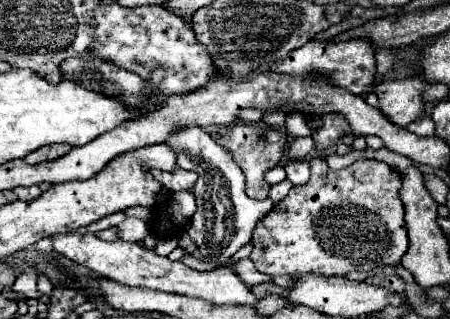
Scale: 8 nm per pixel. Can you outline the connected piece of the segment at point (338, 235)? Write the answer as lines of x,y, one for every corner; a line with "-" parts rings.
322,157
310,159
310,181
292,187
290,193
266,213
254,229
252,263
260,273
298,277
304,273
346,275
352,271
370,271
380,265
398,265
408,251
408,235
404,223
404,205
398,199
402,177
384,161
360,159
340,171
326,165

